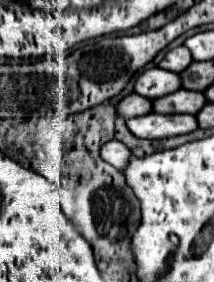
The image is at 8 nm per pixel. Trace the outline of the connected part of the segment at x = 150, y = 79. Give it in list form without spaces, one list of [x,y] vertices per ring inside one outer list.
[[[158,66],[144,70],[134,82],[134,92],[144,98],[150,98],[150,100],[154,100],[158,96],[166,96],[170,92],[176,92],[178,88],[180,88],[178,74],[162,70]]]

